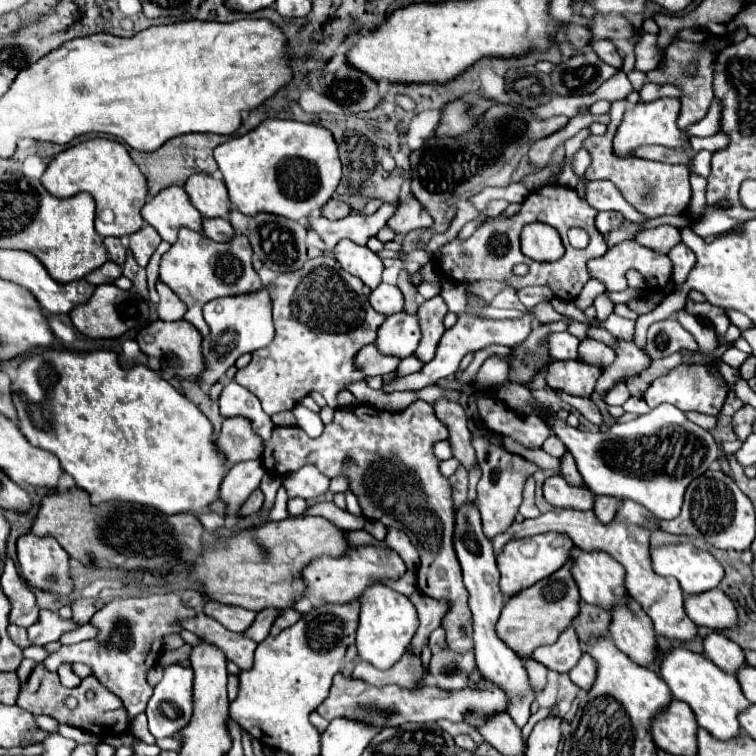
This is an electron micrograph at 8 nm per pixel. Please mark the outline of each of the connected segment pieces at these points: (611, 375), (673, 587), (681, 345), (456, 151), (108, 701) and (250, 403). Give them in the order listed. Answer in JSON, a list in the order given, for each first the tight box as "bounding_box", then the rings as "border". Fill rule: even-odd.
[{"bounding_box":[591,341,651,421],"border":[[[617,341],[615,343],[615,355],[617,355],[615,361],[603,369],[603,375],[597,379],[595,393],[591,395],[591,399],[601,407],[605,421],[611,421],[613,417],[605,411],[607,405],[601,399],[601,395],[605,391],[609,391],[613,385],[617,385],[619,381],[625,381],[631,375],[637,375],[651,365],[651,361],[647,361],[647,355],[643,353],[643,349],[639,349],[633,341]]]},{"bounding_box":[493,501,697,641],"border":[[[623,501],[621,509],[615,513],[615,519],[609,525],[601,525],[593,511],[577,511],[577,509],[557,509],[539,515],[537,519],[525,519],[523,523],[513,523],[505,533],[499,533],[493,539],[495,553],[501,551],[505,541],[523,539],[537,533],[565,533],[573,539],[573,543],[583,551],[605,551],[615,561],[625,567],[625,589],[627,593],[643,607],[643,611],[651,617],[655,633],[673,639],[673,641],[689,641],[697,635],[697,625],[685,615],[683,609],[683,591],[673,577],[661,577],[651,569],[649,559],[649,535],[651,535],[651,521],[649,511],[645,511],[635,501]]]},{"bounding_box":[645,319,699,359],"border":[[[667,319],[667,321],[659,321],[653,323],[647,331],[647,345],[645,351],[651,359],[661,359],[661,357],[669,357],[677,351],[691,351],[691,353],[699,353],[699,345],[693,339],[693,335],[689,331],[685,331],[677,319]]]},{"bounding_box":[403,105,567,249],"border":[[[493,105],[485,117],[481,117],[481,125],[473,127],[473,131],[465,133],[465,137],[431,137],[423,143],[423,147],[411,153],[411,191],[413,195],[429,209],[435,219],[435,225],[429,229],[411,231],[403,249],[413,249],[417,241],[427,243],[433,235],[443,233],[451,219],[455,217],[455,189],[463,189],[461,181],[473,181],[469,177],[491,177],[491,187],[509,185],[509,177],[515,171],[513,163],[519,163],[523,155],[529,151],[529,143],[535,143],[551,133],[559,131],[567,125],[567,117],[551,117],[539,119],[531,113],[531,109],[515,109],[511,105]]]},{"bounding_box":[17,663,127,737],"border":[[[37,663],[37,667],[33,669],[29,681],[23,685],[17,705],[27,709],[33,715],[49,715],[53,719],[57,719],[59,723],[67,723],[73,727],[79,727],[83,731],[89,731],[97,737],[107,737],[107,735],[117,735],[117,733],[125,733],[127,731],[127,711],[121,705],[121,699],[117,699],[117,695],[113,695],[109,689],[105,689],[97,677],[87,677],[83,679],[83,683],[75,689],[67,689],[61,685],[59,675],[53,671],[47,671],[43,663]],[[87,691],[93,691],[95,697],[87,699]]]},{"bounding_box":[219,381,273,439],"border":[[[229,381],[223,387],[223,393],[219,397],[219,409],[221,409],[223,417],[245,417],[245,419],[249,419],[255,433],[259,433],[263,439],[271,437],[271,429],[273,429],[271,417],[263,413],[257,397],[249,389],[241,387],[239,383]]]}]

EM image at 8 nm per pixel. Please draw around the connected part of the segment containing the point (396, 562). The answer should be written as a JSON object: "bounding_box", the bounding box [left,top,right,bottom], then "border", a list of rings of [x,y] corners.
{"bounding_box":[303,545,407,603],"border":[[[349,545],[341,557],[317,557],[303,569],[303,583],[305,583],[305,597],[309,599],[323,599],[327,603],[349,603],[359,599],[363,591],[377,583],[381,577],[399,579],[407,571],[405,563],[401,561],[399,553],[393,549],[377,549],[369,545],[353,547]]]}

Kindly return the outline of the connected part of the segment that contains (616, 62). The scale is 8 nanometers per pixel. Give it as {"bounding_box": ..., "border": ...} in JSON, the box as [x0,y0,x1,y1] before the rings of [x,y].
{"bounding_box":[591,39,621,67],"border":[[[603,39],[603,41],[593,41],[591,47],[595,49],[595,53],[597,53],[605,63],[609,63],[609,65],[613,65],[613,67],[621,67],[621,57],[619,57],[613,41],[607,41],[607,39]]]}

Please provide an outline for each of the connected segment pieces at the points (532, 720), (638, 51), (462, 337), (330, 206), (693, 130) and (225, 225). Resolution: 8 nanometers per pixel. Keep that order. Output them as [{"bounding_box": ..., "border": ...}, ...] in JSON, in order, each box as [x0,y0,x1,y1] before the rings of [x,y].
[{"bounding_box":[523,709,549,743],"border":[[[539,709],[535,714],[532,714],[526,723],[525,727],[523,727],[523,741],[527,743],[527,737],[529,737],[529,733],[531,733],[531,729],[534,728],[535,724],[540,720],[544,719],[549,715],[549,709]]]},{"bounding_box":[635,33,661,73],"border":[[[645,33],[641,35],[641,39],[635,45],[635,69],[649,73],[651,69],[655,69],[661,63],[661,53],[659,53],[659,45],[657,45],[657,35]]]},{"bounding_box":[397,279,531,391],"border":[[[443,279],[441,297],[447,301],[449,311],[453,311],[459,319],[441,337],[441,341],[437,345],[435,359],[429,361],[427,365],[423,365],[421,371],[417,371],[413,375],[407,375],[407,377],[401,377],[397,381],[401,391],[417,391],[417,389],[423,389],[427,385],[433,385],[435,381],[439,381],[443,377],[453,375],[459,369],[459,363],[461,363],[461,359],[467,353],[479,351],[479,349],[483,349],[487,345],[493,345],[493,343],[499,343],[499,345],[507,345],[509,347],[509,339],[525,339],[531,333],[531,317],[529,315],[523,315],[523,317],[517,317],[517,319],[489,319],[489,317],[483,317],[483,315],[475,313],[473,309],[469,309],[467,307],[467,293],[465,293],[465,287],[461,283],[455,283],[451,279]]]},{"bounding_box":[323,199,353,219],"border":[[[329,199],[325,205],[323,205],[323,217],[327,217],[327,219],[343,219],[343,217],[347,217],[349,213],[353,213],[351,211],[351,207],[349,205],[345,205],[343,201],[337,201],[337,199]]]},{"bounding_box":[687,115,719,137],"border":[[[709,115],[709,117],[705,117],[703,121],[699,121],[699,123],[695,123],[693,127],[689,127],[687,129],[687,135],[697,135],[697,137],[709,137],[709,135],[713,135],[713,133],[717,133],[719,131],[719,115]]]},{"bounding_box":[203,219,235,243],"border":[[[203,219],[203,229],[205,229],[205,235],[217,243],[229,241],[229,237],[235,235],[235,229],[225,219]]]}]

